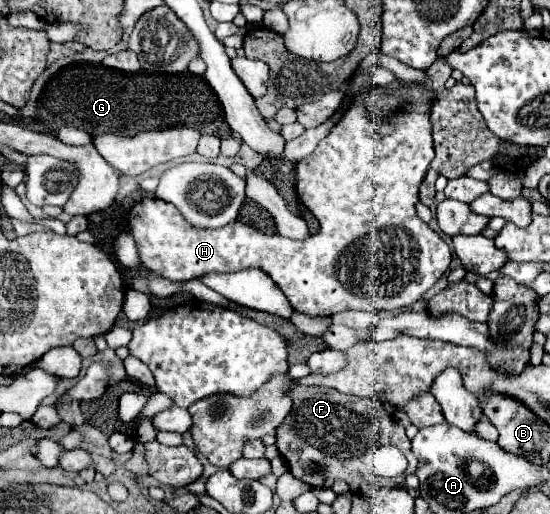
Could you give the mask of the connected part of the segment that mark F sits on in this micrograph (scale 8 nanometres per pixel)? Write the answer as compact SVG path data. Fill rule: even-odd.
M296 386L292 390L292 402L294 402L294 406L292 406L290 414L278 426L276 446L280 450L280 456L286 460L288 470L296 478L300 478L302 482L306 482L310 486L326 486L326 488L330 488L336 480L344 480L354 494L370 496L376 488L382 488L382 486L402 488L406 476L416 472L416 458L410 452L410 440L408 440L404 428L394 422L394 418L384 410L384 406L378 400L374 400L374 398L358 398L358 396L344 396L344 394L340 394L338 390L332 390L332 388ZM386 444L392 444L392 446L400 448L406 454L408 470L402 476L398 476L396 480L382 480L382 486L378 486L380 480L376 476L366 476L366 474L362 474L358 470L358 456L364 456L366 452L370 452L370 450L374 450L378 446L386 446Z

